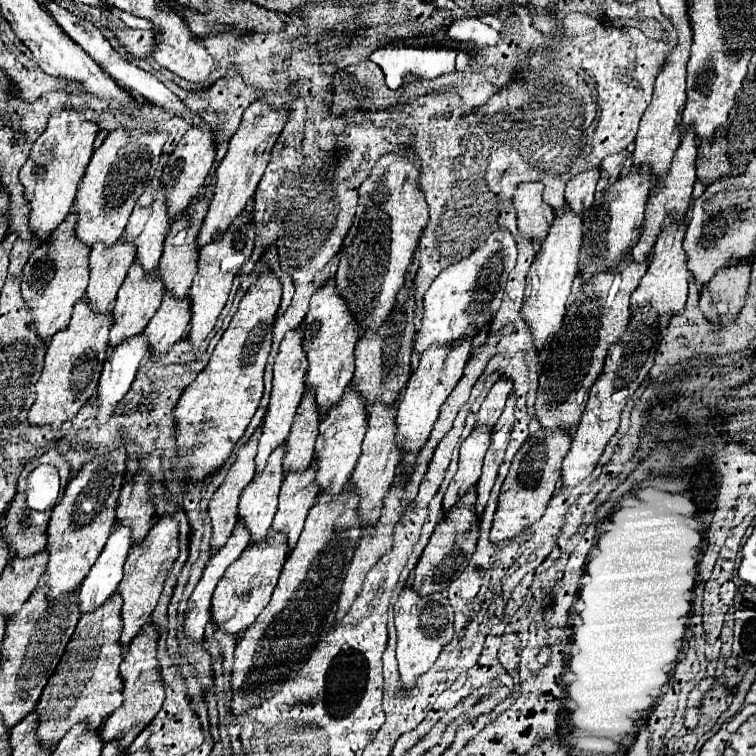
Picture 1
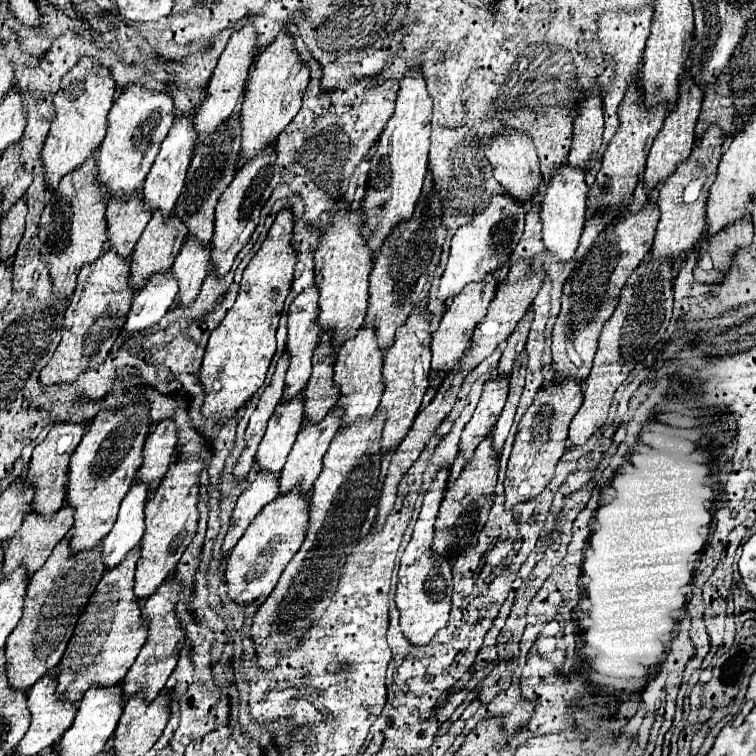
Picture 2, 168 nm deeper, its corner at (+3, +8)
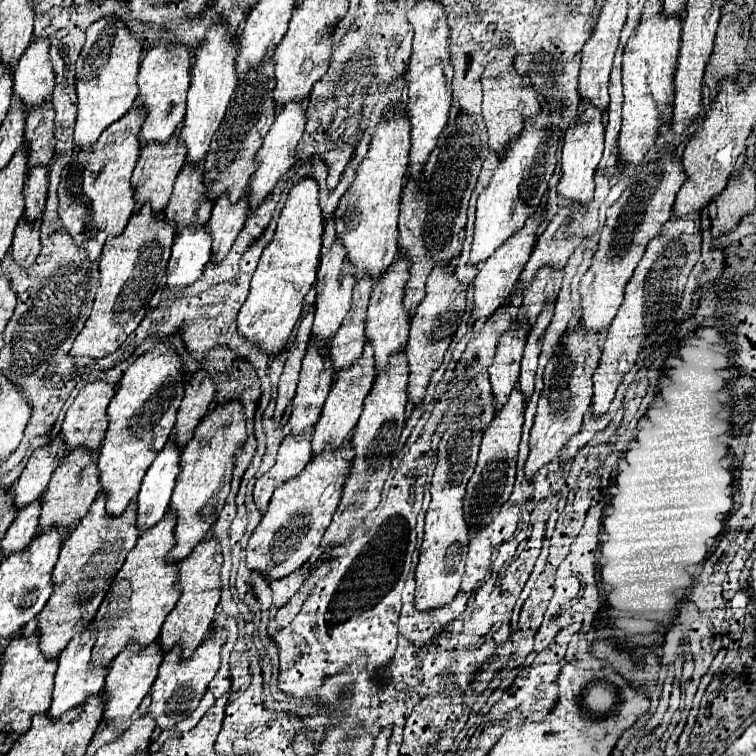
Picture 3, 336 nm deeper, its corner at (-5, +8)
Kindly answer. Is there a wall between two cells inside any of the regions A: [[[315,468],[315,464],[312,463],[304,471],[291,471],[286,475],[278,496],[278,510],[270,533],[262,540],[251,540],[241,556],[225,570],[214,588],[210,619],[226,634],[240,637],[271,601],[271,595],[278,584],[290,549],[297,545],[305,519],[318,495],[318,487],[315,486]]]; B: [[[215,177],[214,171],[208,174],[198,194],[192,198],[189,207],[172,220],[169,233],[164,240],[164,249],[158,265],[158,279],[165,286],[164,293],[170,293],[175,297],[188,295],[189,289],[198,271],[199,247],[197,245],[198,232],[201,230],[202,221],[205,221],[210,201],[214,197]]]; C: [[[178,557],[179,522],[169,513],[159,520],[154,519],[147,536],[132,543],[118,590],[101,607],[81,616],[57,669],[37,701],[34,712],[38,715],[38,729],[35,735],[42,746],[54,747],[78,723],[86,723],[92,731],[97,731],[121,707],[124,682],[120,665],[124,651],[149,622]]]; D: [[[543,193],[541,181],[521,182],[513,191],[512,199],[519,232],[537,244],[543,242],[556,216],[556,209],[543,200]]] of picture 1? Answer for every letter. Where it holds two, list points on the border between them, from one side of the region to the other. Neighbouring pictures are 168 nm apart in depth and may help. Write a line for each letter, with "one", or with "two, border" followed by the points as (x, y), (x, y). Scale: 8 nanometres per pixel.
A: two, border (270, 532), (280, 531), (286, 537), (289, 549)
B: one
C: two, border (118, 590), (121, 598), (121, 630), (119, 640), (125, 649)
D: one

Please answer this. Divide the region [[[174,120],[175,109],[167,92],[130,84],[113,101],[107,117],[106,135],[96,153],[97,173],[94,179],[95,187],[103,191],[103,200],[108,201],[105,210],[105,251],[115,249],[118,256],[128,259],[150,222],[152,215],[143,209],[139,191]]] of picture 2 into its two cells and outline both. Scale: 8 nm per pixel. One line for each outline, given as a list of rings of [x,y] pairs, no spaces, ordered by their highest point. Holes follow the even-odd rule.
[[[130,84],[117,94],[107,117],[106,135],[96,153],[94,185],[103,191],[103,200],[109,202],[118,198],[124,202],[139,193],[174,120],[175,109],[167,92]]]
[[[139,193],[124,202],[118,198],[109,201],[105,210],[105,251],[115,249],[123,259],[131,257],[136,242],[151,218],[152,215],[143,209]]]

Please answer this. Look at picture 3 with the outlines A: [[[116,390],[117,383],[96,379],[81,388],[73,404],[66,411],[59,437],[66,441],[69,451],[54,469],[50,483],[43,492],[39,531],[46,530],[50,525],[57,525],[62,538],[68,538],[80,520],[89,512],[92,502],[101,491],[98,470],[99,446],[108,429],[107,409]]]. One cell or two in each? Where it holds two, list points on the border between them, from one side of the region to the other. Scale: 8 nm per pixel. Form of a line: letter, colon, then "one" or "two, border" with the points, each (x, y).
A: two, border (69, 451), (76, 446), (84, 446), (90, 451), (98, 451)

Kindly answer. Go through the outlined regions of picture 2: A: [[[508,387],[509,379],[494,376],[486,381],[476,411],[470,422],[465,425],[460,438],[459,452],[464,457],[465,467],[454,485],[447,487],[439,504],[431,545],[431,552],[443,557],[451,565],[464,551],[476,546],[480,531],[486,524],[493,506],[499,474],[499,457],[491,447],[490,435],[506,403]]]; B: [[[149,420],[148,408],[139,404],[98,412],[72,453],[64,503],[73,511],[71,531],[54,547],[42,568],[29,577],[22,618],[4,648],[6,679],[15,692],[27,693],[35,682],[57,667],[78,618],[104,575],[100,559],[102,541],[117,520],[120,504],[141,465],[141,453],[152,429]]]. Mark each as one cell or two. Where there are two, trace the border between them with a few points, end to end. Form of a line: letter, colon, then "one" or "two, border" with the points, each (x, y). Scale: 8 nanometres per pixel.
A: two, border (489, 435), (475, 448), (469, 462), (465, 465)
B: two, border (68, 537), (66, 539), (66, 546), (72, 554), (89, 550), (97, 545), (100, 546)

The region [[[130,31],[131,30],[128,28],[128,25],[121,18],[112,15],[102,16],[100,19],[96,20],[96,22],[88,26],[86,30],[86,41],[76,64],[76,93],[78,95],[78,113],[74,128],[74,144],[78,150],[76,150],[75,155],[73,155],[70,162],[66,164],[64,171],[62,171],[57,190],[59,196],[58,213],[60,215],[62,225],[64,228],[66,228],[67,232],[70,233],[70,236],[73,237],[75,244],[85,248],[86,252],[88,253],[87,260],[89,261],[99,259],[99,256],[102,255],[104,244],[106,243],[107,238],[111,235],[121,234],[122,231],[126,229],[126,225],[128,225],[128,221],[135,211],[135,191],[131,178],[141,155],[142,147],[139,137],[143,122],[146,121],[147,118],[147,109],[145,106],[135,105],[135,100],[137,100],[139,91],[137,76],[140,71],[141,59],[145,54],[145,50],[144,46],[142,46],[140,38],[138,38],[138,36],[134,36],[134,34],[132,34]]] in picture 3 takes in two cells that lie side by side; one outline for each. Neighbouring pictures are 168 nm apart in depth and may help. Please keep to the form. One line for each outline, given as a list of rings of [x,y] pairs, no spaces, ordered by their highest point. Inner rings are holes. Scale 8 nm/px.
[[[102,16],[86,30],[86,41],[76,64],[76,93],[78,95],[78,113],[74,128],[74,144],[77,149],[95,144],[98,137],[110,124],[122,119],[129,112],[138,97],[137,76],[141,67],[141,59],[145,54],[144,46],[138,36],[130,32],[130,28],[121,18]]]
[[[132,105],[122,119],[106,127],[95,144],[76,150],[62,171],[57,190],[60,220],[75,244],[85,248],[89,261],[99,259],[107,238],[121,234],[134,214],[135,191],[131,178],[141,155],[139,137],[146,118],[145,106]]]

